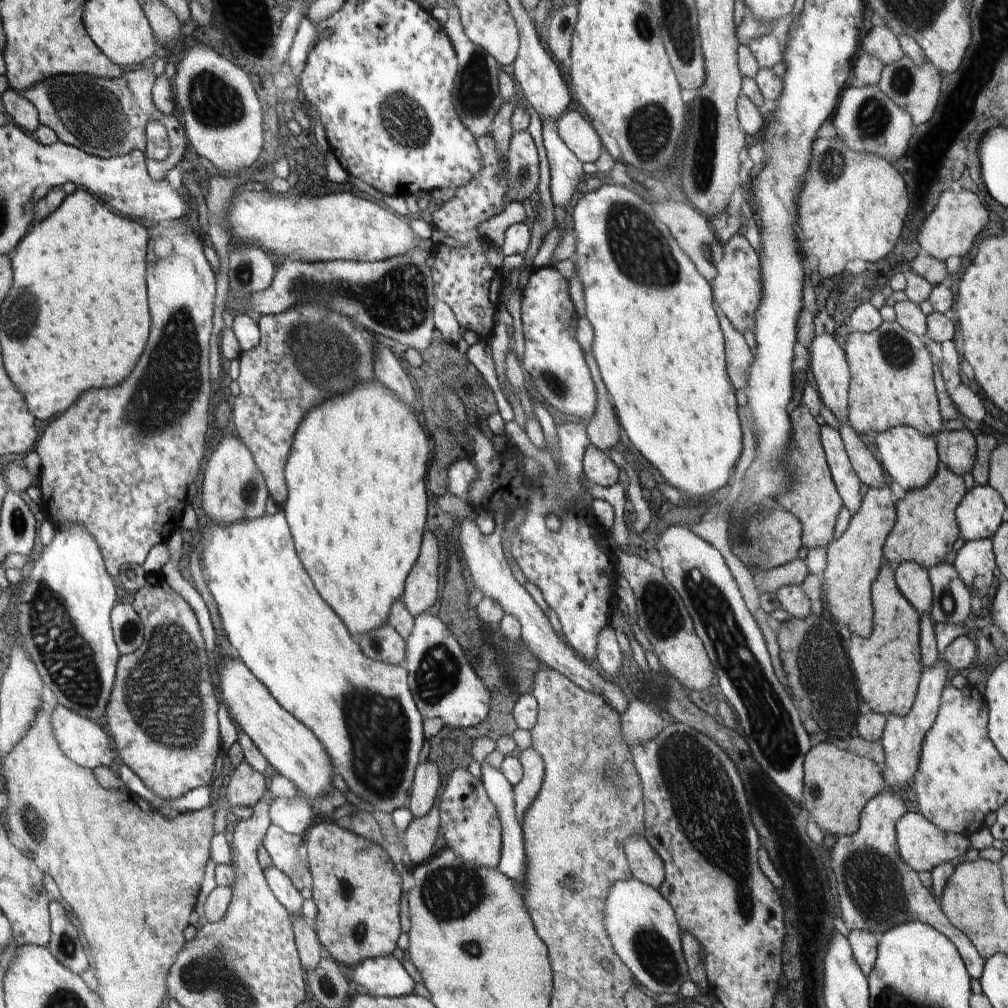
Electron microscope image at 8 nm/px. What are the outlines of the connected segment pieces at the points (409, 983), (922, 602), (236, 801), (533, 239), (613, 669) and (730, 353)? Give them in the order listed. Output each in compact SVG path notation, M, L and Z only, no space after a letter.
M385 956L385 958L367 958L365 962L361 962L359 966L353 968L343 968L343 976L357 984L359 990L367 996L375 996L375 998L403 998L403 996L411 996L413 994L413 986L415 982L407 976L407 972L403 970L401 962L395 960L393 956Z
M905 562L893 568L893 576L901 596L913 606L913 610L917 610L921 616L929 616L933 604L933 590L927 570L915 562Z
M245 760L231 770L229 784L225 788L225 798L229 806L249 806L253 808L265 794L265 780L261 772L255 772Z
M527 104L527 114L529 114L529 126L527 126L527 132L535 144L535 150L537 150L537 162L539 162L539 182L537 182L537 196L539 196L539 202L541 202L541 212L537 212L535 216L535 222L533 222L533 230L531 230L531 236L529 236L529 244L527 244L527 250L523 254L523 270L519 274L519 280L517 280L517 290L523 292L523 288L527 286L529 282L529 276L531 276L531 270L533 270L533 258L537 256L539 252L539 246L543 242L543 236L547 232L553 230L553 202L551 202L551 194L549 194L549 180L551 180L551 174L549 174L549 164L547 164L547 154L545 154L545 146L543 146L543 134L541 134L541 120L537 118L535 110Z
M607 624L599 630L597 634L597 644L595 644L595 666L599 672L605 672L605 676L617 676L617 672L621 670L621 650L617 646L615 640L615 630Z
M717 310L717 320L725 338L725 370L729 376L729 382L735 390L747 388L747 378L749 378L749 368L753 364L753 356L749 354L751 350L747 348L743 334L739 334L729 320L723 316L721 310Z

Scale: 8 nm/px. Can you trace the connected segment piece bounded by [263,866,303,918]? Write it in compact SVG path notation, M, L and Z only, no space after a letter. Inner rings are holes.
M275 866L263 870L263 876L265 876L265 882L267 882L271 894L275 894L277 902L281 902L281 906L285 908L285 912L287 912L291 918L303 916L303 914L301 914L303 898L301 898L299 892L293 888L291 880L289 880L283 872L279 872Z

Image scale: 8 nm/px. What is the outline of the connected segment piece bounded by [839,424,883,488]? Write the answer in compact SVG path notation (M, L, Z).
M849 424L841 426L839 434L841 434L841 440L843 440L845 454L851 462L855 476L859 478L859 482L863 486L869 486L869 488L881 488L883 486L883 472L881 472L883 468L881 468L881 464L877 464L873 460L871 452L859 440L859 434Z

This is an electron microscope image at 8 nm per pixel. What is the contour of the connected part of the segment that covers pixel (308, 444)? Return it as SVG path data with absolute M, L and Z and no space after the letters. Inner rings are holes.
M377 380L355 384L347 392L333 396L333 398L327 398L319 406L311 408L309 412L303 414L301 424L297 426L297 430L293 434L289 458L285 462L285 472L283 472L285 474L285 486L287 486L287 500L281 506L281 512L285 514L289 532L293 536L299 562L303 564L307 576L311 578L311 582L317 588L323 602L339 616L339 620L345 624L345 628L351 636L377 630L381 624L387 622L389 608L393 606L395 600L399 600L403 596L405 578L409 576L409 570L413 568L413 564L419 560L421 540L423 540L423 532L425 532L425 512L427 512L427 498L425 498L427 496L425 494L425 474L427 474L427 466L429 466L427 440L429 438L423 432L423 428L419 426L419 422L415 420L413 410L409 410L409 404L403 402L397 394L393 394L387 386L383 386Z

